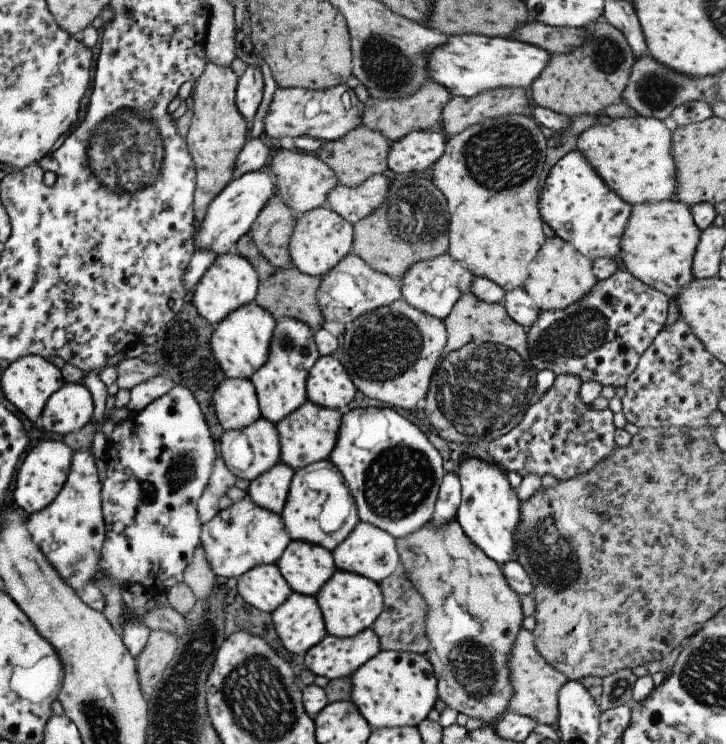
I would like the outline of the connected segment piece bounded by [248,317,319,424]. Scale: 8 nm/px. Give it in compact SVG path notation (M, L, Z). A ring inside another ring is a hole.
M289 317L276 320L267 358L248 378L254 386L260 416L265 420L275 424L301 406L302 402L307 401L305 381L309 369L319 355L313 335L313 330L300 320Z

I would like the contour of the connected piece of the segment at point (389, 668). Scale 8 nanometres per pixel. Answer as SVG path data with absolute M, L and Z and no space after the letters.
M380 651L351 674L350 701L371 728L416 727L437 700L431 663L422 654Z

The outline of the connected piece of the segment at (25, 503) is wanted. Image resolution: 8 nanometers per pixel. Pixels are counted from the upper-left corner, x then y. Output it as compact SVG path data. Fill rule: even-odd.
M39 441L25 454L15 474L13 506L27 515L44 509L57 496L68 475L72 450L62 441Z

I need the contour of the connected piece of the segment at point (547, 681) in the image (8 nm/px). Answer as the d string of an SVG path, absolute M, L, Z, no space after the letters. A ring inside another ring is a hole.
M523 628L517 631L508 652L508 679L512 695L507 703L507 710L534 718L539 725L550 725L556 722L558 715L557 693L567 680L563 674L545 662L545 659L535 650L531 631Z

